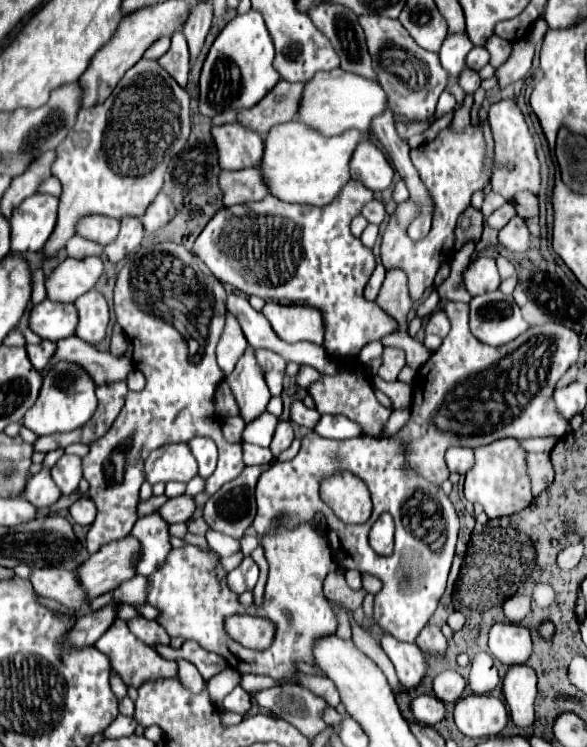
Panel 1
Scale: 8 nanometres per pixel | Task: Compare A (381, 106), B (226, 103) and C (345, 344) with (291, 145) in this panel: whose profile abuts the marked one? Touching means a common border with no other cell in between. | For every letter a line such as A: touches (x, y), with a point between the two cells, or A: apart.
A: touches (330, 135)
B: apart
C: touches (310, 204)

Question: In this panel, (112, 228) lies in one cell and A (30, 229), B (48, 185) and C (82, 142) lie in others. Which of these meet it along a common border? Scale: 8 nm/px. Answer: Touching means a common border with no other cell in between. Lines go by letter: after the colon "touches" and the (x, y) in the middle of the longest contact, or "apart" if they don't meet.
A: apart
B: apart
C: touches (95, 215)

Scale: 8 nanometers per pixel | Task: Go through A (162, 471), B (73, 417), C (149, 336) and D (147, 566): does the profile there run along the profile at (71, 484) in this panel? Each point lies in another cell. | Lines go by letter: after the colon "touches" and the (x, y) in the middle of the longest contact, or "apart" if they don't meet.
A: apart
B: apart
C: touches (81, 468)
D: apart

